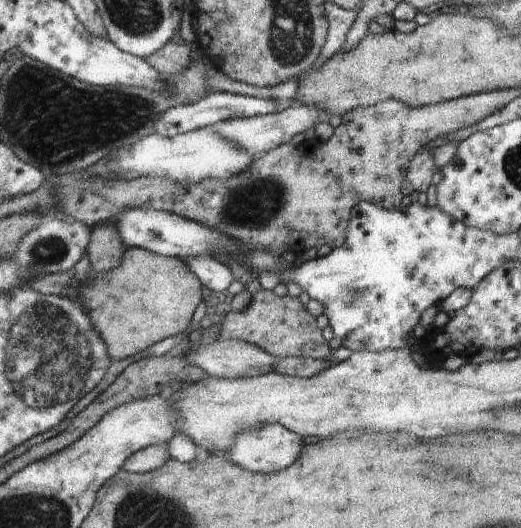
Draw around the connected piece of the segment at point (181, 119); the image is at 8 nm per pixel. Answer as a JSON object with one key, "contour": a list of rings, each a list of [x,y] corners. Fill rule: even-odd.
{"contour":[[[212,92],[200,98],[198,102],[169,109],[163,117],[155,123],[155,131],[161,136],[171,138],[200,128],[213,128],[220,122],[229,119],[259,116],[275,111],[274,103],[269,100],[253,96],[231,94],[230,92]]]}

